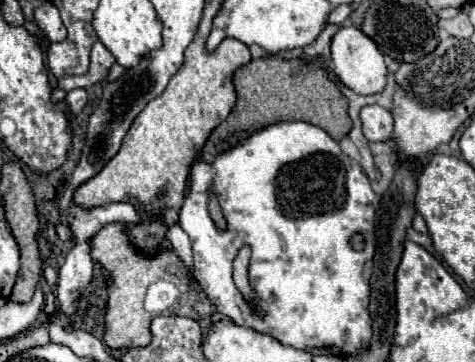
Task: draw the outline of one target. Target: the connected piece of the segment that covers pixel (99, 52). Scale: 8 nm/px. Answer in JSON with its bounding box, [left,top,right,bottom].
[59,42,115,92]

